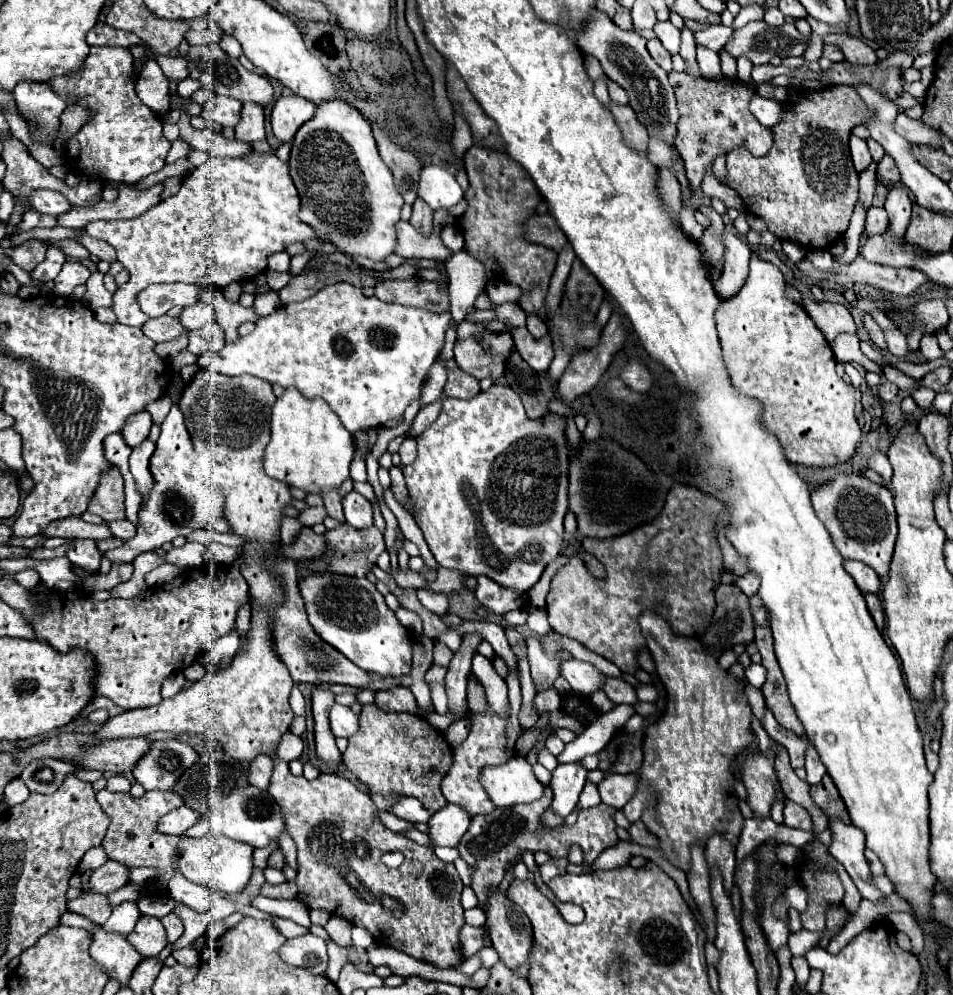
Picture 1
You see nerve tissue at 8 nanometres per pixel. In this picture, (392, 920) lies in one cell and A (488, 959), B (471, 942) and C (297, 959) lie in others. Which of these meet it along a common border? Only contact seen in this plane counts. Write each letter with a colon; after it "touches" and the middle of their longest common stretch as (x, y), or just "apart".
A: apart
B: touches (460, 941)
C: apart

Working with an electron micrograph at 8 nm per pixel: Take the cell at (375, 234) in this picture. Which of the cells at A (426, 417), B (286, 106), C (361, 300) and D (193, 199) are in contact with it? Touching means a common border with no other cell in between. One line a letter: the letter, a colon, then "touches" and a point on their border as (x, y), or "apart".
A: apart
B: touches (304, 123)
C: apart
D: touches (300, 202)

